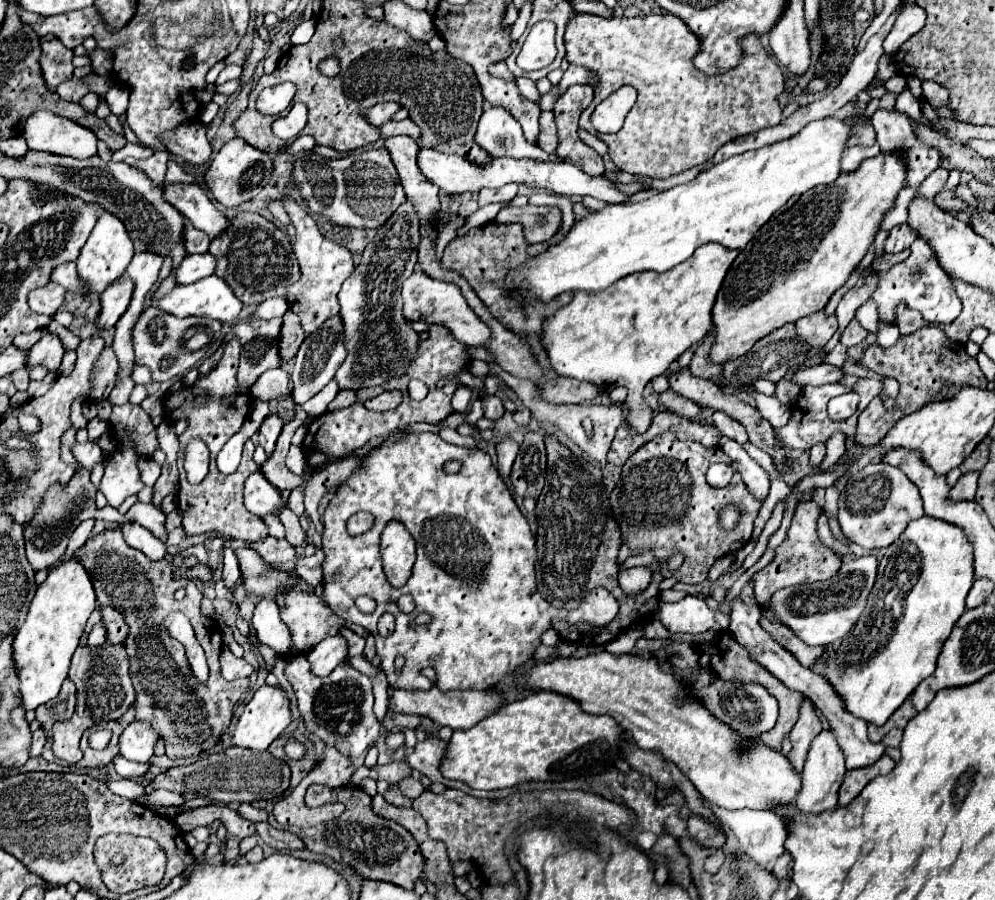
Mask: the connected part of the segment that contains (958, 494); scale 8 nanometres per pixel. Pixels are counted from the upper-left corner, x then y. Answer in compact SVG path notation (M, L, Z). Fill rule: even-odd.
M970 472L958 478L956 486L950 490L952 500L972 500L976 496L976 482L978 482L978 474Z

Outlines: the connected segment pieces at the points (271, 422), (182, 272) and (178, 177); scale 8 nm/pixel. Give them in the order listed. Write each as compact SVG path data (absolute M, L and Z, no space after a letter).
M266 418L260 426L260 432L258 432L258 444L266 450L266 456L270 456L276 448L276 440L282 432L282 426L284 426L284 420L282 418Z
M208 252L204 254L190 254L182 260L182 264L176 268L176 284L192 284L196 280L202 280L210 274L214 274L216 258Z
M169 159L167 162L167 172L164 185L170 183L194 183L195 179L187 174L174 160Z

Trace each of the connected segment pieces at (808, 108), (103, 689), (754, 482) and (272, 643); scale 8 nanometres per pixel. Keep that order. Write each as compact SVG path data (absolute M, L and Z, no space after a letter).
M898 8L888 20L886 20L886 24L868 40L868 44L866 44L866 48L860 52L860 54L856 54L854 56L854 60L852 60L852 64L850 64L850 68L848 68L848 72L844 74L844 78L840 80L840 86L836 86L832 92L828 92L828 96L824 98L824 100L816 100L816 102L810 102L810 104L806 104L806 106L800 106L790 118L786 118L782 124L778 124L778 126L774 126L774 128L764 128L764 130L758 130L756 134L748 134L748 136L742 136L742 138L736 138L736 140L732 140L732 142L728 142L728 144L724 144L718 152L716 152L716 156L710 160L712 164L716 164L716 162L722 162L722 160L726 160L726 158L730 158L730 156L736 156L736 154L742 154L742 152L748 152L748 150L756 150L756 148L762 148L762 146L766 146L766 144L774 144L774 142L780 142L780 140L786 140L786 138L790 138L790 136L794 136L794 134L798 134L800 132L800 128L802 126L806 126L806 124L810 124L812 120L820 120L820 118L828 118L828 116L832 116L836 110L840 110L844 104L848 104L848 102L854 102L854 98L858 96L858 92L862 92L872 80L874 80L874 76L876 76L876 70L878 70L878 60L884 56L884 48L882 48L882 42L884 42L884 38L888 36L888 32L892 30L892 26L894 26L894 20L896 20L896 16L900 14L900 10L902 8Z
M108 644L102 648L80 646L72 656L72 666L68 678L76 684L76 710L70 720L60 720L52 728L52 750L58 758L66 760L68 766L74 766L82 760L82 750L78 748L80 736L84 730L94 728L108 720L118 720L134 702L134 686L128 672L128 656L124 644Z
M726 436L720 438L720 448L732 458L732 468L742 474L742 480L744 480L746 488L752 492L752 496L764 502L768 496L770 482L768 482L768 474L760 468L760 464L754 462L738 442L734 442Z
M264 598L256 604L256 612L252 618L258 640L270 646L278 654L296 652L292 646L292 638L288 634L288 628L282 624L280 610L274 600Z

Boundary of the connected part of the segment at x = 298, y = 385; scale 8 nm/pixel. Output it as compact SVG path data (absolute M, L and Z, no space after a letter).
M334 316L334 318L326 320L316 332L306 336L306 340L302 342L302 346L296 354L296 366L294 366L294 372L292 372L292 390L290 390L292 402L302 404L308 398L316 396L326 386L326 382L332 380L334 372L338 370L338 366L342 364L344 358L346 358L346 350L344 350L342 322L340 322L340 316Z

